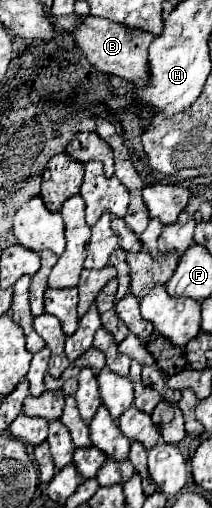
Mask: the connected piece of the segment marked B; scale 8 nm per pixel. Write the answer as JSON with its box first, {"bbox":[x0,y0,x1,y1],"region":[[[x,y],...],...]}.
{"bbox":[72,16,152,84],"region":[[[78,16],[78,28],[72,30],[72,38],[76,46],[84,52],[86,60],[104,74],[114,74],[124,80],[130,80],[134,84],[146,84],[148,74],[148,46],[152,42],[152,34],[144,30],[130,30],[126,26],[120,26],[116,22],[96,18],[96,16]]]}

